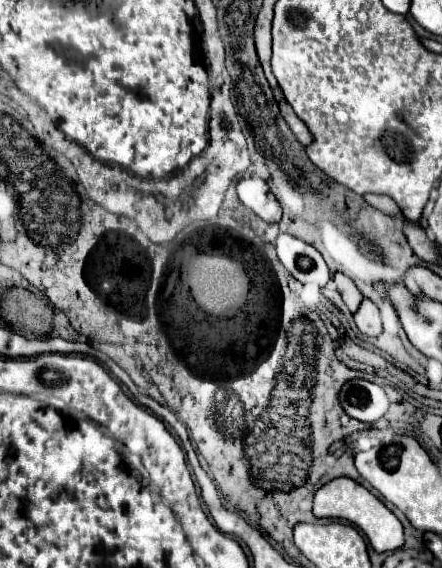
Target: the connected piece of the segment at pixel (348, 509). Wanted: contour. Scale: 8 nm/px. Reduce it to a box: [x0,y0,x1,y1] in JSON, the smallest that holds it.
[314,478,404,552]

